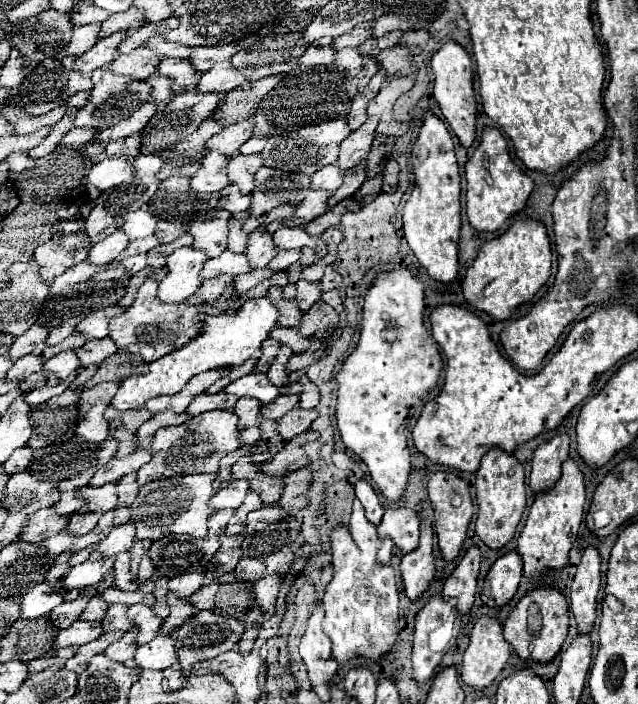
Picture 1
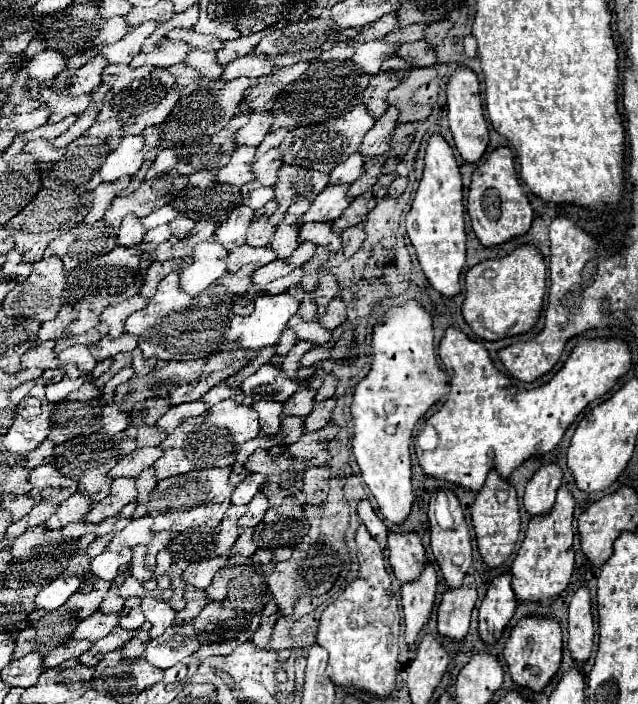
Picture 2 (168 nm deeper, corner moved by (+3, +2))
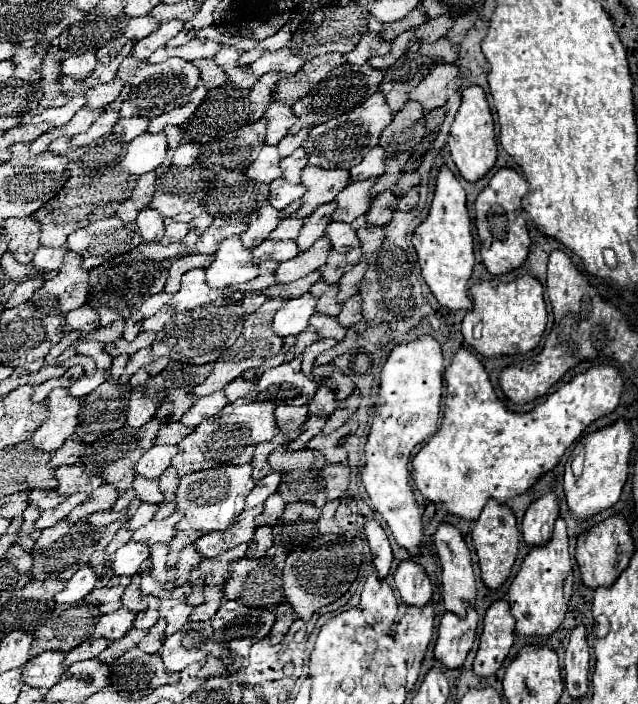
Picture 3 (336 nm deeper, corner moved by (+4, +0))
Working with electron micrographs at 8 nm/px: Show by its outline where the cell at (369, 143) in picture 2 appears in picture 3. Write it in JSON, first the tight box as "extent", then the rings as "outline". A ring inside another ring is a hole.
{"extent":[379,101,425,153],"outline":[[[409,101],[407,107],[403,107],[393,123],[383,131],[379,145],[387,153],[401,153],[407,149],[417,147],[425,139],[425,109],[417,101]]]}

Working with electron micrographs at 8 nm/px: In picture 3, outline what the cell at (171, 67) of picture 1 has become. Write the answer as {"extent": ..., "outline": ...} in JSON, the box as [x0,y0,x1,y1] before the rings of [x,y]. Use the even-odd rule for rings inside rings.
{"extent":[215,47,243,67],"outline":[[[223,47],[223,51],[219,55],[215,55],[215,61],[223,67],[239,67],[241,55],[243,55],[243,51],[237,47]]]}

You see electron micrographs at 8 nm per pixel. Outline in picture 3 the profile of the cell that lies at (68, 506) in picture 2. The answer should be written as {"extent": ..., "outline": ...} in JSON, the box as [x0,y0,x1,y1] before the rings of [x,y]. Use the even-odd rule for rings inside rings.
{"extent":[67,485,123,521],"outline":[[[103,485],[103,487],[95,489],[95,491],[87,497],[87,501],[83,501],[81,505],[77,505],[77,507],[69,513],[67,521],[81,521],[81,519],[85,519],[85,517],[89,517],[89,515],[93,515],[93,513],[111,509],[121,495],[123,495],[123,493],[117,491],[113,485]]]}

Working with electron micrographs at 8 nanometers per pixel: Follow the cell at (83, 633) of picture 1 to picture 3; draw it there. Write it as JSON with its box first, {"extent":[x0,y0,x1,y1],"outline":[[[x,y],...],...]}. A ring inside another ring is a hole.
{"extent":[95,607,135,639],"outline":[[[125,607],[103,615],[97,625],[95,625],[95,637],[105,637],[105,639],[121,639],[133,625],[135,621],[135,611],[129,611]]]}

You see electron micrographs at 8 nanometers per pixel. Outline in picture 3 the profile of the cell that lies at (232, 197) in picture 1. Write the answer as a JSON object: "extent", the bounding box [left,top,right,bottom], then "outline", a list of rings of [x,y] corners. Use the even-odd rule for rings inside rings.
{"extent":[269,179,305,209],"outline":[[[275,179],[271,183],[271,199],[269,199],[269,203],[275,205],[275,207],[279,207],[279,209],[285,209],[293,201],[301,199],[303,193],[305,193],[303,185],[291,185],[285,179]]]}

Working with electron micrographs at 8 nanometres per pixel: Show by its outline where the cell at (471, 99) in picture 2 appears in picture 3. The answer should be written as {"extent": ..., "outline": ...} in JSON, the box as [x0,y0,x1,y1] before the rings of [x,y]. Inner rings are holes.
{"extent":[449,85,497,183],"outline":[[[477,85],[463,89],[463,103],[461,103],[461,109],[459,109],[455,121],[453,121],[451,137],[449,137],[451,155],[453,155],[453,161],[455,161],[463,179],[477,183],[497,163],[497,143],[495,143],[495,131],[493,129],[495,127],[493,127],[491,109],[489,109],[489,103],[487,103],[483,89]]]}

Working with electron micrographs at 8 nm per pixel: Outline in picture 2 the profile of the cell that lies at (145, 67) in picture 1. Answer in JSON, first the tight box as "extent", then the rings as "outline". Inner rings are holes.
{"extent":[130,39,188,67],"outline":[[[162,39],[154,51],[140,53],[130,61],[130,67],[142,67],[142,65],[154,65],[154,67],[170,67],[174,63],[182,63],[188,53],[186,43],[182,41],[168,41]]]}

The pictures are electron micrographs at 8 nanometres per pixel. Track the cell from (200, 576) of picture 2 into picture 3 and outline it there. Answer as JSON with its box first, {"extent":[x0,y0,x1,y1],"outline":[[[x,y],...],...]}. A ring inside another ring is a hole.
{"extent":[199,543,247,585],"outline":[[[247,543],[239,545],[239,547],[233,547],[229,551],[225,551],[223,555],[217,555],[217,557],[211,557],[211,559],[203,559],[199,569],[207,575],[205,583],[207,585],[223,585],[229,577],[231,577],[231,563],[237,561],[237,559],[243,559],[245,553],[247,553]]]}

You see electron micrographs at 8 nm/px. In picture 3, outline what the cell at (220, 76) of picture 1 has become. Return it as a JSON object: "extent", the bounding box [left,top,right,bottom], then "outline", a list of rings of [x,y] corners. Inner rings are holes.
{"extent":[249,49,305,75],"outline":[[[279,49],[265,53],[259,61],[249,65],[249,73],[253,75],[263,75],[269,71],[287,71],[287,73],[297,73],[305,65],[305,59],[301,59],[297,53],[291,49]]]}

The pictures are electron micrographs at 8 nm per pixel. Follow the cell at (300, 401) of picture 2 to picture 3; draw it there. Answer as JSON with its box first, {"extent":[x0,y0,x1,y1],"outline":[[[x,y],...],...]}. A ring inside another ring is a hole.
{"extent":[309,385,337,417],"outline":[[[325,385],[319,387],[315,401],[309,403],[309,413],[317,415],[317,417],[327,417],[335,409],[337,409],[337,405],[335,405],[335,391],[329,389],[329,387],[325,387]]]}

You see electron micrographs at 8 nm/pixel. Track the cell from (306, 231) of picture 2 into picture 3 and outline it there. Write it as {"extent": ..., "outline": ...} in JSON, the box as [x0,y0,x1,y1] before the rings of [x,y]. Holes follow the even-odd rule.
{"extent":[327,223,361,253],"outline":[[[331,223],[331,227],[327,227],[327,237],[337,253],[347,253],[361,245],[357,231],[349,223]]]}

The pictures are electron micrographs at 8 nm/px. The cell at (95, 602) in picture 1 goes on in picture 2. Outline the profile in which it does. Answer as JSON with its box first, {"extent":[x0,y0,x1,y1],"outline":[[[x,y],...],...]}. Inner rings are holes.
{"extent":[100,581,124,613],"outline":[[[112,581],[110,589],[108,589],[108,595],[104,597],[102,605],[100,605],[100,611],[102,613],[118,613],[124,605],[124,599],[118,595],[118,581]]]}

